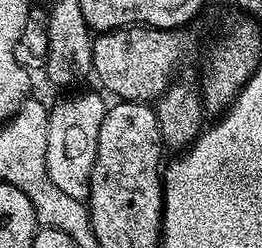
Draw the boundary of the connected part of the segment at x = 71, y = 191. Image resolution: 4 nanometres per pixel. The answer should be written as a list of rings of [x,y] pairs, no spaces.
[[[83,93],[61,100],[48,110],[49,128],[46,140],[46,171],[54,184],[65,195],[78,201],[86,200],[91,193],[92,165],[96,159],[97,137],[107,103],[95,93]]]

